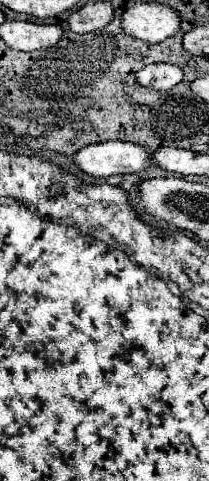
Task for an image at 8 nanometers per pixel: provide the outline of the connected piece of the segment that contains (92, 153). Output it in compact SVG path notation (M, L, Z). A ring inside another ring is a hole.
M105 141L83 147L75 153L75 163L93 177L143 173L151 165L151 151L129 141Z

